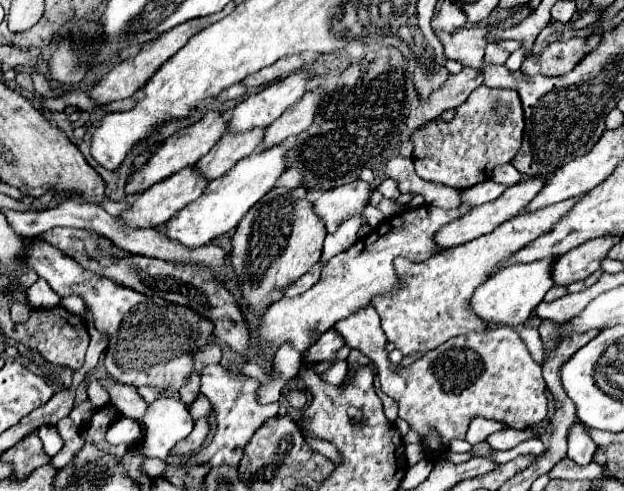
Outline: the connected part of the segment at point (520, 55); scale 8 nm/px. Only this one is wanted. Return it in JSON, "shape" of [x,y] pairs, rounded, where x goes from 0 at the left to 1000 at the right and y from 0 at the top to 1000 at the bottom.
{"shape":[[[832,98],[817,110],[814,122],[809,126],[809,134],[813,134],[819,147],[832,143],[846,108],[853,108],[853,100],[849,104],[845,104],[838,98]]]}

